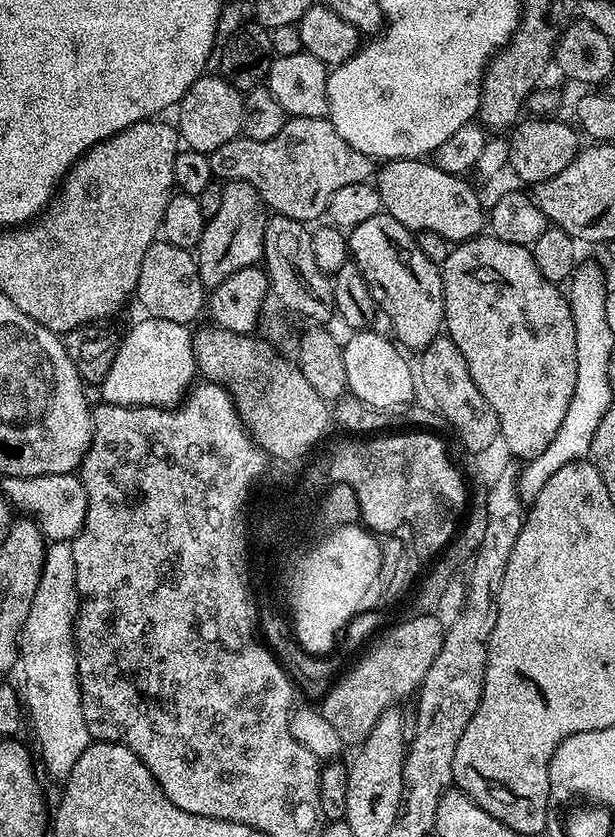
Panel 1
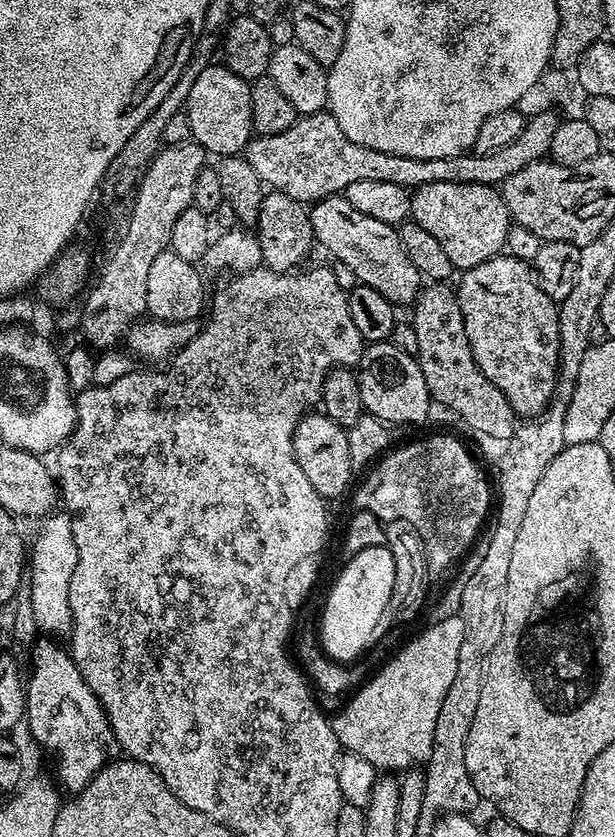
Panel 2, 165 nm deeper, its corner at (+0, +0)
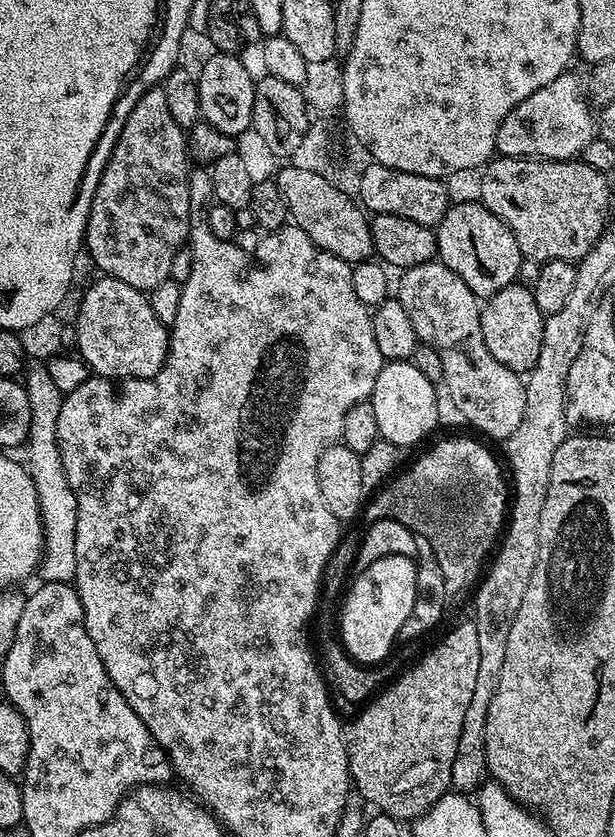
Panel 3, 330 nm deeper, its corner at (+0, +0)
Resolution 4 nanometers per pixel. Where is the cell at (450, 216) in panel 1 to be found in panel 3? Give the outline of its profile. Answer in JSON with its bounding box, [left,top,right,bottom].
[434,200,522,298]

